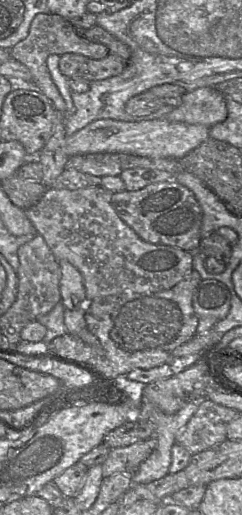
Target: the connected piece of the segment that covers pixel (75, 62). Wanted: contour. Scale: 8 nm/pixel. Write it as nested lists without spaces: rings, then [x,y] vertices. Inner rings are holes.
[[[98,25],[88,29],[77,27],[75,28],[75,31],[78,36],[90,42],[105,45],[108,48],[108,55],[101,60],[93,60],[77,54],[64,54],[60,56],[58,63],[62,75],[67,79],[84,79],[91,83],[118,76],[124,71],[131,57],[131,51],[126,44]]]

